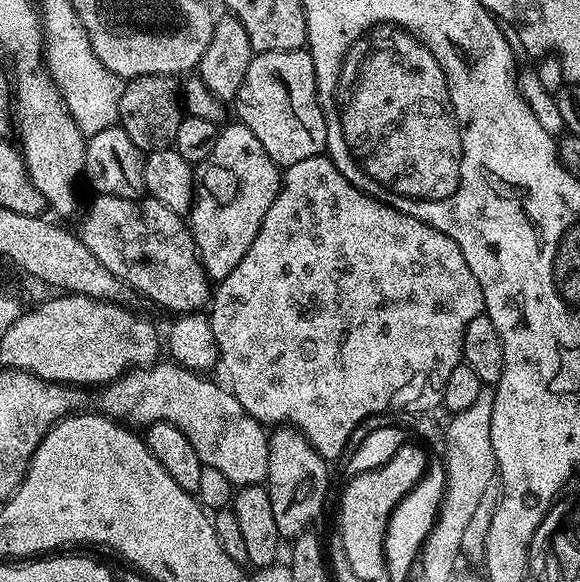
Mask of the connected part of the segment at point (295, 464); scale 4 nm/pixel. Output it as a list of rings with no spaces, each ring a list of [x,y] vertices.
[[[274,430],[269,433],[268,470],[264,486],[272,498],[272,514],[276,517],[279,537],[293,538],[307,531],[326,504],[327,461],[306,437],[294,430]]]

